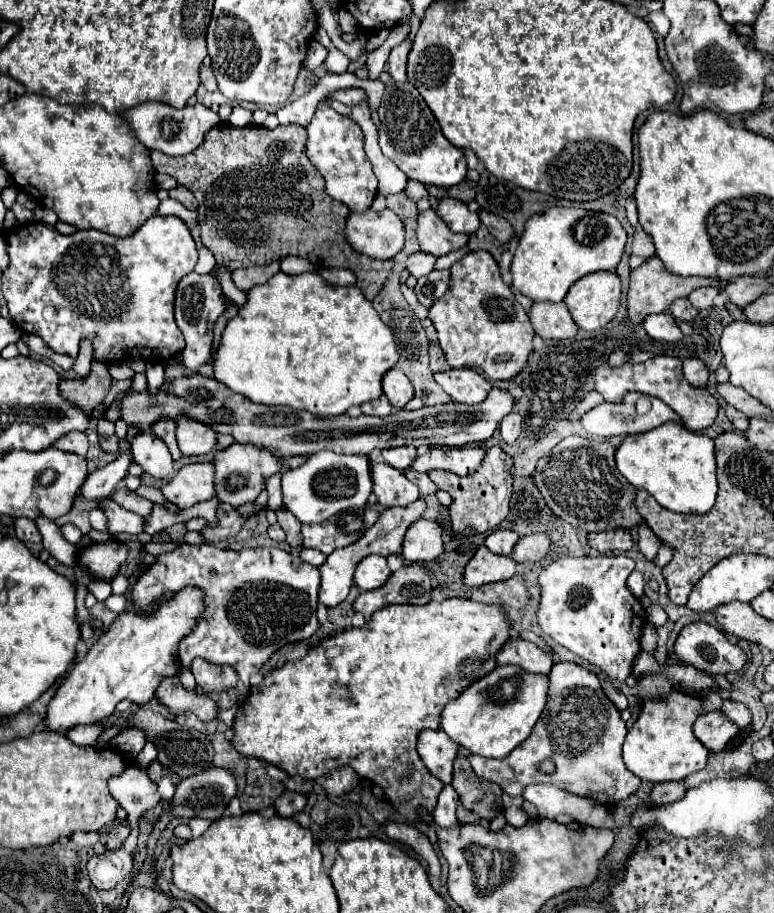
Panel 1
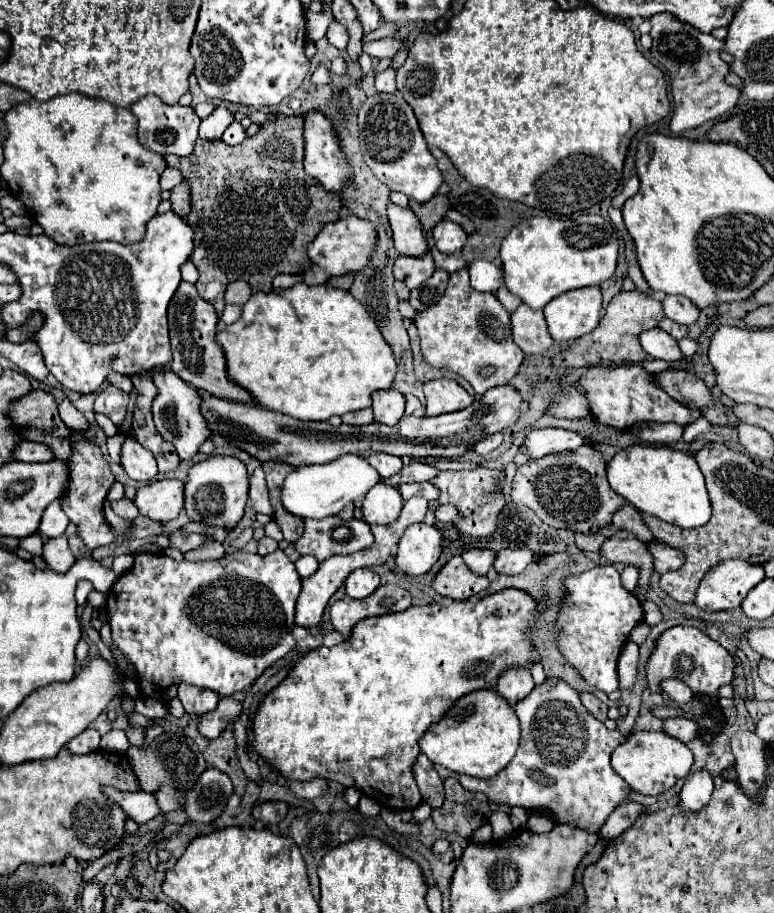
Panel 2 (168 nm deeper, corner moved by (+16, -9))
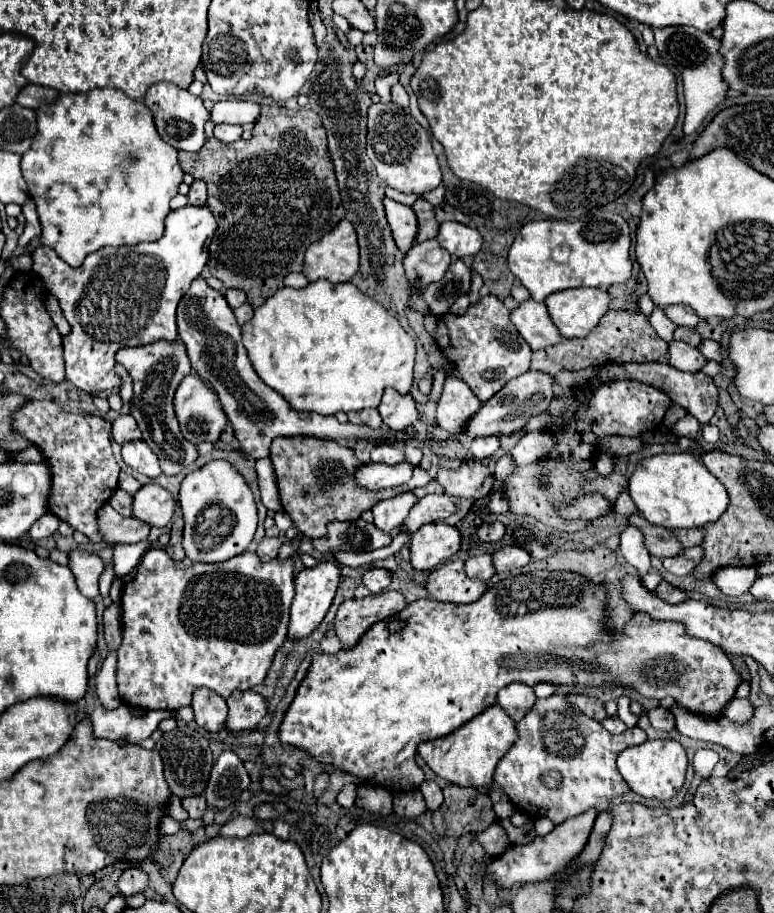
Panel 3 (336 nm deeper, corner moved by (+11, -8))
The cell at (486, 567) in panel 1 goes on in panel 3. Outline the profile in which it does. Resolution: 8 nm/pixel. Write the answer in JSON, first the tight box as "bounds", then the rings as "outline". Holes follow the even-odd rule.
{"bounds":[427,559,487,603],"outline":[[[455,559],[431,571],[427,579],[427,591],[437,601],[473,603],[487,591],[487,585],[483,581],[469,579],[463,569],[463,561]]]}

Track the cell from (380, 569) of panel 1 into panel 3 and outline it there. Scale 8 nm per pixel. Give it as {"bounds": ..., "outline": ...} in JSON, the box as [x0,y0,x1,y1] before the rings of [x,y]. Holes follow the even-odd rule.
{"bounds":[363,567,391,593],"outline":[[[371,567],[365,571],[363,575],[363,585],[371,591],[371,593],[381,593],[383,589],[389,587],[391,583],[391,575],[387,569],[377,569],[377,567]]]}

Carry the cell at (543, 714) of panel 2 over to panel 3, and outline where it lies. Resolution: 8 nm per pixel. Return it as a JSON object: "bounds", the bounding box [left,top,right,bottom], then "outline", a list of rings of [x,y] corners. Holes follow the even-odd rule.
{"bounds":[487,693,647,825],"outline":[[[565,693],[537,699],[533,709],[517,723],[517,731],[519,741],[499,761],[487,791],[499,789],[529,819],[549,817],[555,825],[587,809],[601,813],[609,809],[615,797],[625,795],[629,787],[619,775],[615,759],[623,749],[641,745],[647,739],[639,727],[631,727],[621,735],[609,733],[601,723],[573,709]]]}

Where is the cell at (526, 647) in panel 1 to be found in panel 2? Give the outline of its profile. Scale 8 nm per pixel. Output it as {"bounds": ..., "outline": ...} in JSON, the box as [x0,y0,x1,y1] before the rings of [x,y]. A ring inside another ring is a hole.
{"bounds":[496,668,536,706],"outline":[[[512,668],[512,670],[506,670],[506,672],[500,676],[500,680],[498,680],[498,684],[496,684],[496,692],[498,692],[510,706],[514,706],[516,702],[524,700],[524,698],[532,692],[534,686],[536,686],[536,684],[534,684],[534,680],[532,680],[530,670],[526,670],[526,668]]]}

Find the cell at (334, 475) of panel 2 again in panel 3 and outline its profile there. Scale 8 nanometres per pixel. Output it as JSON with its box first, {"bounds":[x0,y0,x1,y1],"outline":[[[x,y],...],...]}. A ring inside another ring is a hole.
{"bounds":[355,461,413,491],"outline":[[[369,461],[355,469],[355,483],[363,489],[379,491],[379,489],[403,485],[405,481],[411,479],[411,471],[413,471],[413,467],[407,461],[397,463],[397,465]]]}

